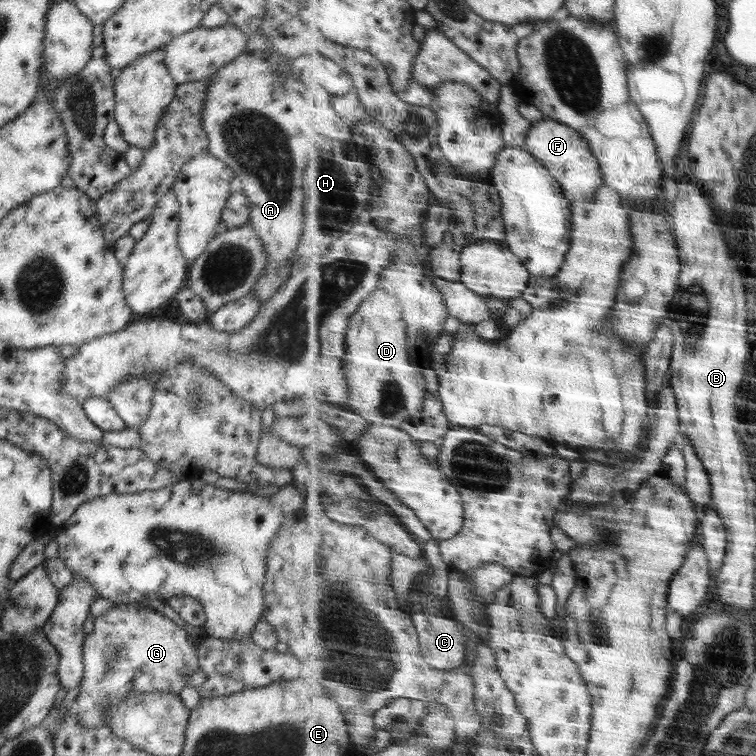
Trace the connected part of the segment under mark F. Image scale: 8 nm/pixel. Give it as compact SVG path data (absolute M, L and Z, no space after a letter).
M548 117L540 123L532 124L524 147L533 152L557 177L567 199L573 202L594 201L599 191L606 189L601 161L593 153L590 141L572 126Z

